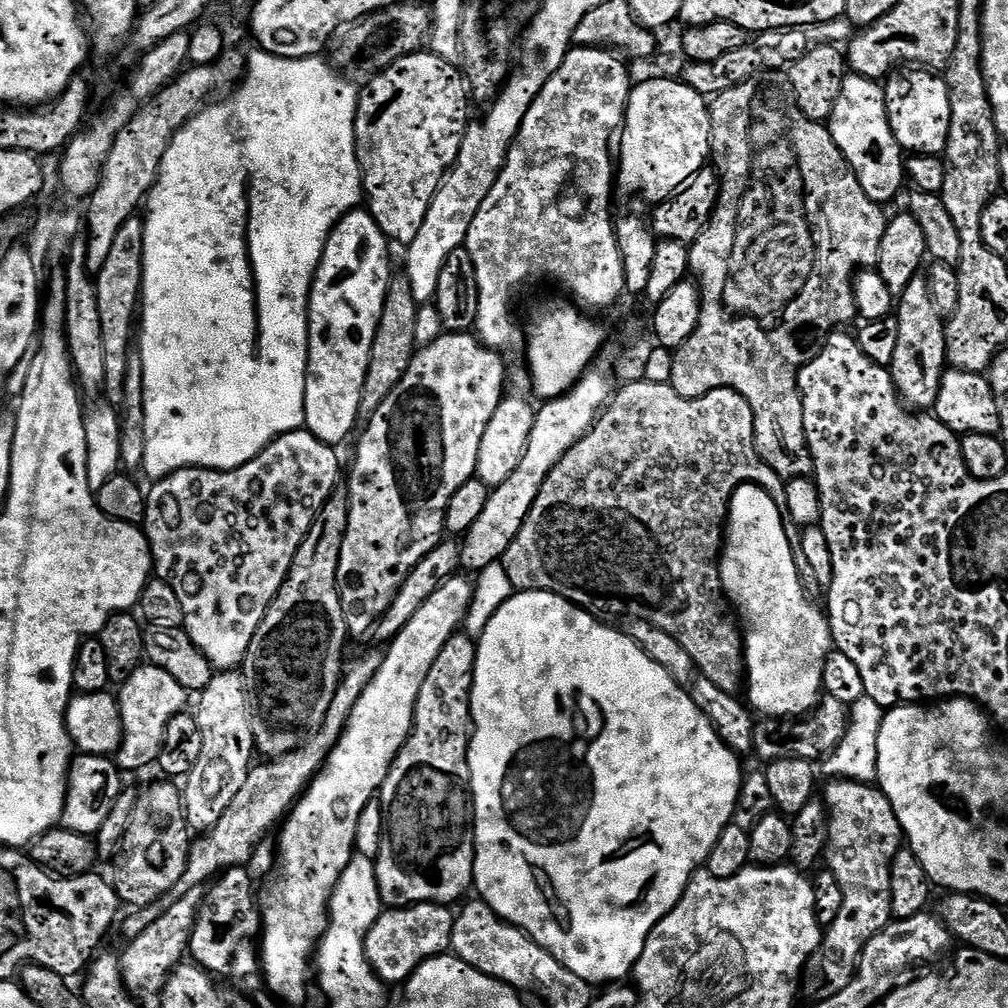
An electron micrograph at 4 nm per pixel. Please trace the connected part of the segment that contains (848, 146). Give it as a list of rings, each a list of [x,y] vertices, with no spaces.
[[[849,75],[842,86],[842,96],[828,121],[834,142],[842,150],[848,165],[856,172],[859,184],[879,205],[894,199],[906,180],[904,151],[890,130],[883,87],[865,76]]]

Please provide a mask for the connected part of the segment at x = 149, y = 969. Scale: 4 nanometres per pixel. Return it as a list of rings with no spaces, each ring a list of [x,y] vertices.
[[[203,887],[190,890],[179,902],[175,902],[158,920],[148,926],[140,936],[129,941],[126,950],[119,953],[120,968],[124,983],[134,992],[146,987],[172,972],[182,961],[189,949],[197,914],[204,901]]]

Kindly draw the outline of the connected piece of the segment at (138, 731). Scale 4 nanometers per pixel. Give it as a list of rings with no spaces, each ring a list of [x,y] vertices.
[[[151,662],[141,663],[140,667],[126,678],[118,688],[120,718],[124,727],[120,749],[114,759],[125,773],[136,772],[139,768],[148,768],[157,763],[164,745],[166,726],[170,718],[185,711],[190,704],[190,694],[166,670]]]

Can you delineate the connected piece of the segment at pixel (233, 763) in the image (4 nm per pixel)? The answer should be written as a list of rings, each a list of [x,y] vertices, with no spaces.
[[[217,671],[197,700],[200,701],[196,704],[194,715],[198,730],[202,730],[202,754],[198,754],[198,762],[194,762],[183,781],[182,795],[184,817],[188,819],[189,829],[201,834],[218,822],[229,809],[230,802],[237,797],[242,782],[246,781],[249,769],[254,764],[252,756],[256,752],[256,739],[252,733],[253,709],[248,708],[250,696],[246,691],[246,681],[239,671]]]

